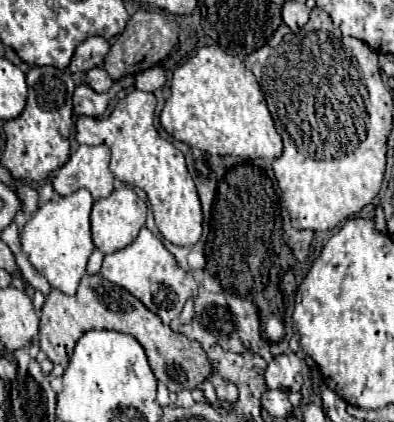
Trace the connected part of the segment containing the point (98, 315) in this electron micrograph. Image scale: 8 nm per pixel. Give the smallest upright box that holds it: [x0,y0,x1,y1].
[39,274,211,392]

